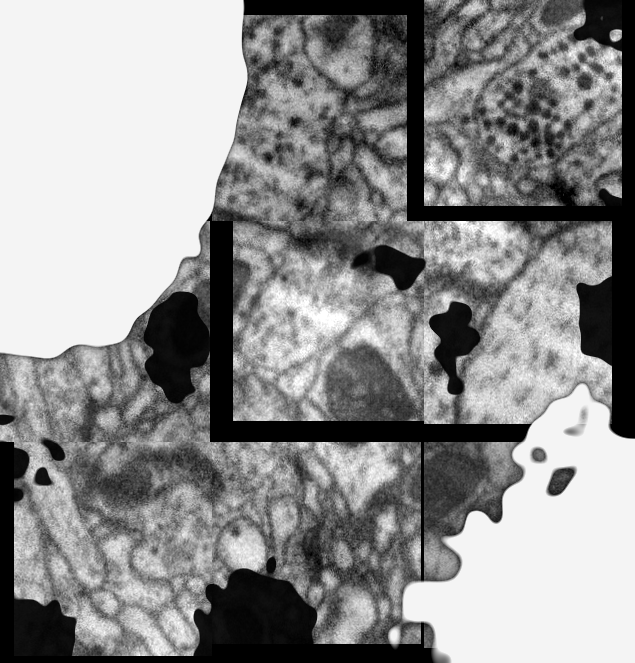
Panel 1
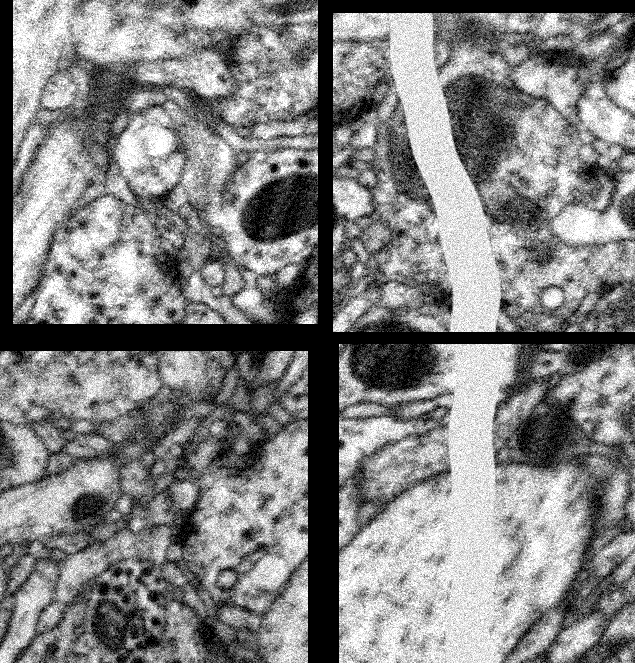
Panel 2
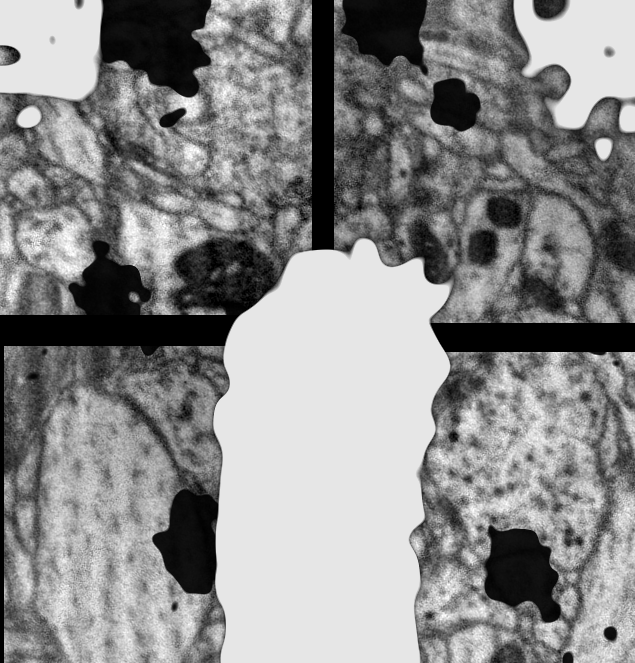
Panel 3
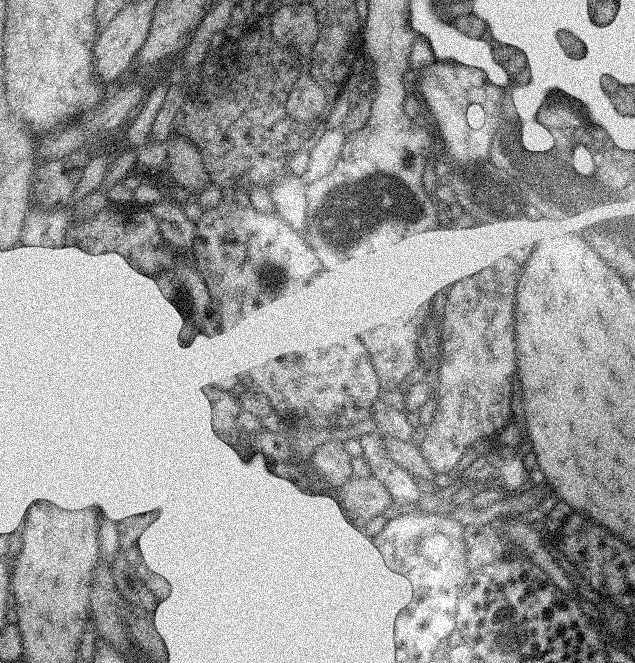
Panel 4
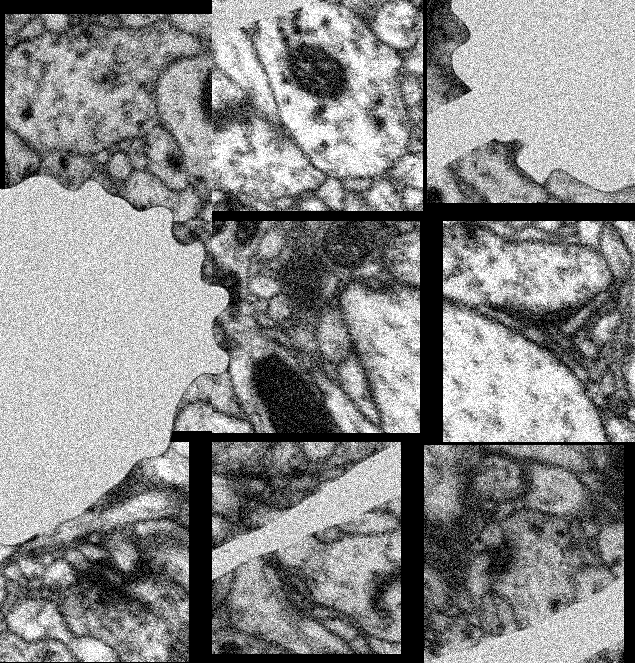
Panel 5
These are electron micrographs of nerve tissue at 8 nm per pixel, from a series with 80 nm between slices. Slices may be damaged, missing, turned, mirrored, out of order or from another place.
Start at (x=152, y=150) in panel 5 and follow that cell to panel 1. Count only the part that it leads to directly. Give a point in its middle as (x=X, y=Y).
(x=448, y=37)

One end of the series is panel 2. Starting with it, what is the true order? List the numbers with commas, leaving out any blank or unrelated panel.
2, 1, 3, 4, 5

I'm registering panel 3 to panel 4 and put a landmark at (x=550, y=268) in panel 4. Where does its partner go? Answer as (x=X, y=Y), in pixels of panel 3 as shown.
(x=93, y=423)

